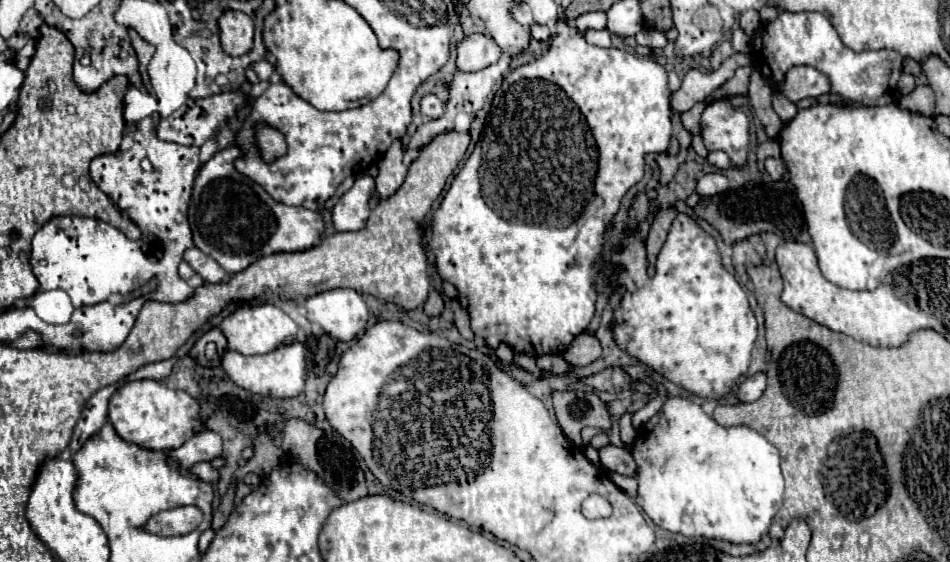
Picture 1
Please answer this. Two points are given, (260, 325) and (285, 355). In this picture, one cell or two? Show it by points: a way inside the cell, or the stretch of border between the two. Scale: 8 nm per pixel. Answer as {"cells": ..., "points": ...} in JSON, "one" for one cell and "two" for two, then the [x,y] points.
{"cells":"two","points":[[227,349],[245,355],[264,355],[265,353],[273,352],[273,349],[280,348],[281,345],[290,345],[293,344],[293,341],[301,339]]}

